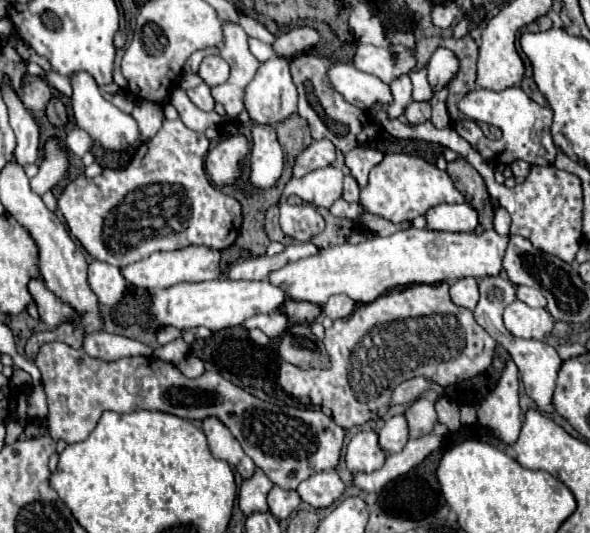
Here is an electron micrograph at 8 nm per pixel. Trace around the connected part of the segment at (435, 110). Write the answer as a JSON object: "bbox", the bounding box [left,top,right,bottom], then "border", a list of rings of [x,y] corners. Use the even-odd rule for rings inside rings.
{"bbox":[430,87,450,129],"border":[[[446,87],[444,89],[440,89],[440,91],[436,91],[434,93],[434,97],[432,97],[432,101],[430,101],[430,105],[432,105],[432,123],[434,123],[434,127],[438,127],[438,129],[444,129],[444,127],[448,127],[450,125],[450,117],[448,117],[448,111],[446,111]]]}

